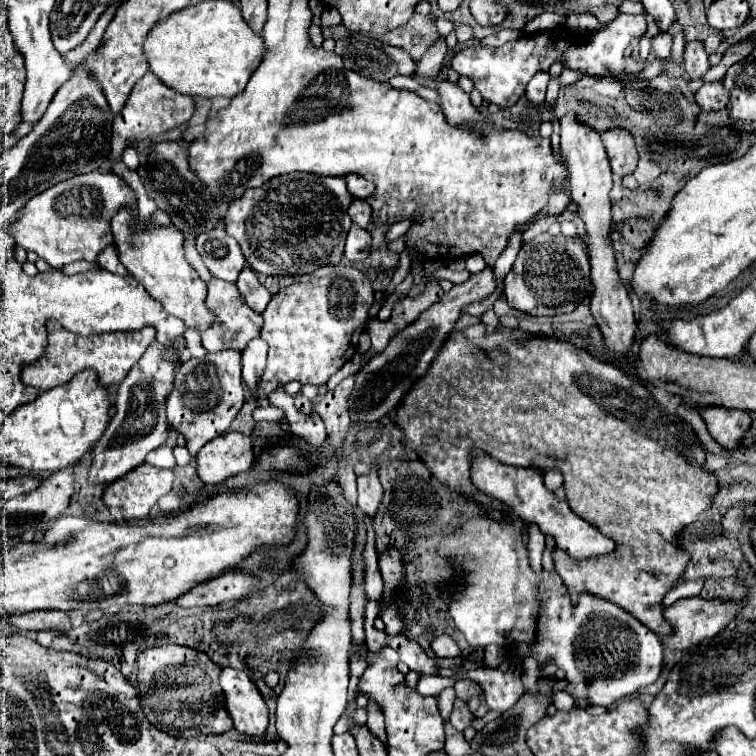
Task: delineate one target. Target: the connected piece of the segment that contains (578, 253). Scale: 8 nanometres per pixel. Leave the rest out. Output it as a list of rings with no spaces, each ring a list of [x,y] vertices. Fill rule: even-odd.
[[[542,235],[524,243],[510,273],[504,279],[504,295],[508,305],[530,315],[562,315],[572,313],[588,295],[590,257],[580,237]]]

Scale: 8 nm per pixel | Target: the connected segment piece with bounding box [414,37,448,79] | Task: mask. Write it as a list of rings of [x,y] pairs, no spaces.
[[[440,37],[438,43],[434,43],[434,47],[430,47],[430,51],[426,51],[426,55],[420,59],[420,63],[416,63],[414,79],[418,79],[418,77],[438,77],[438,71],[442,69],[446,53],[448,53],[446,39]]]

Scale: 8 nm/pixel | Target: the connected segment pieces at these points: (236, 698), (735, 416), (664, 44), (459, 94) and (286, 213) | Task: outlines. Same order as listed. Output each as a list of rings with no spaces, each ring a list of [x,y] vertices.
[[[222,667],[220,685],[234,727],[252,737],[262,735],[268,727],[268,707],[252,677],[246,671]]]
[[[708,405],[708,407],[698,407],[698,413],[704,419],[712,439],[720,443],[724,449],[738,447],[742,435],[750,427],[750,415],[740,409],[724,409]]]
[[[660,33],[653,37],[652,47],[654,56],[659,59],[667,59],[671,54],[672,37],[668,33]]]
[[[436,79],[436,85],[440,95],[440,109],[450,123],[466,125],[468,121],[474,121],[474,123],[482,121],[480,111],[470,103],[470,95],[464,93],[458,83],[452,83],[448,79]]]
[[[280,175],[264,183],[262,187],[246,191],[240,199],[232,201],[224,217],[226,231],[238,241],[248,265],[264,275],[304,275],[324,265],[340,263],[344,255],[344,241],[350,231],[350,217],[346,213],[352,197],[346,189],[344,177],[320,177],[320,175]]]

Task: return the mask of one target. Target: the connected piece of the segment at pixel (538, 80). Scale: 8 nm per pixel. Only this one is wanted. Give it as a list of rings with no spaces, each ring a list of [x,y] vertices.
[[[538,73],[532,77],[532,81],[526,85],[526,97],[530,99],[530,103],[534,107],[540,107],[544,103],[544,95],[546,95],[546,85],[548,85],[550,77],[548,73]]]

